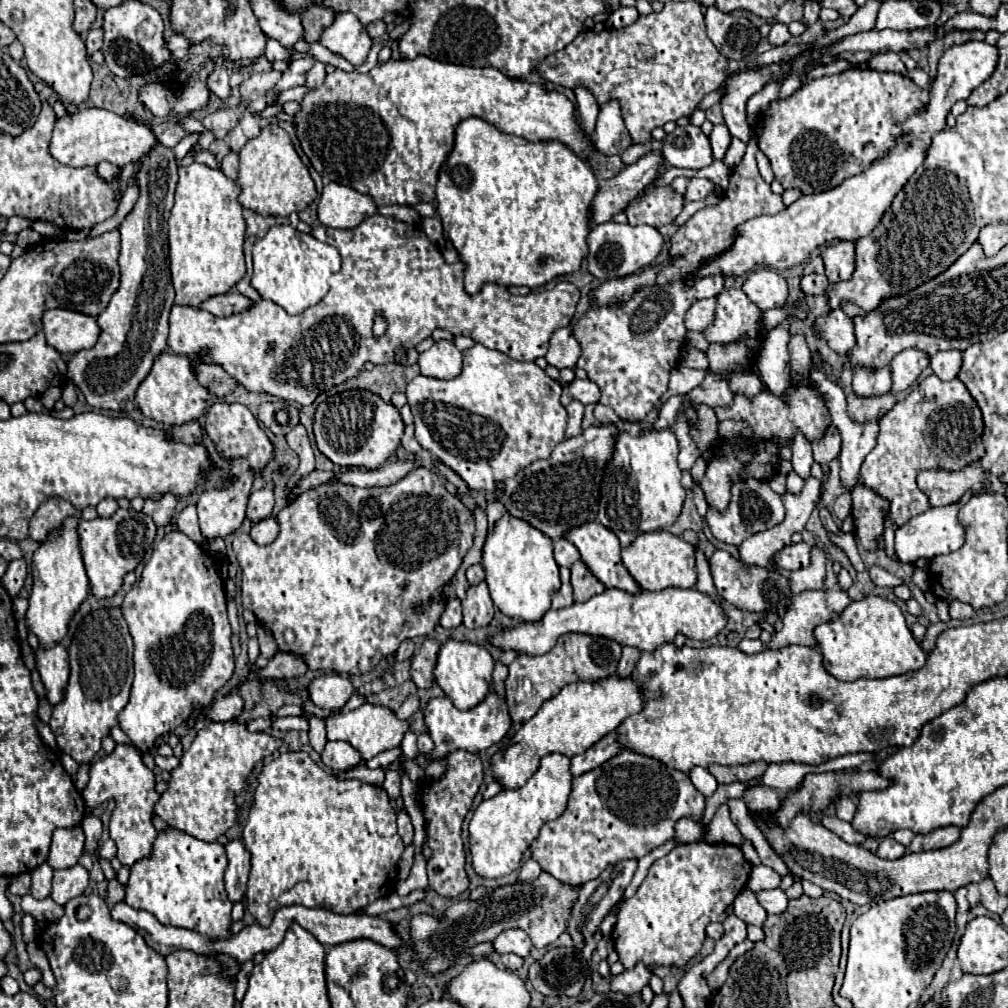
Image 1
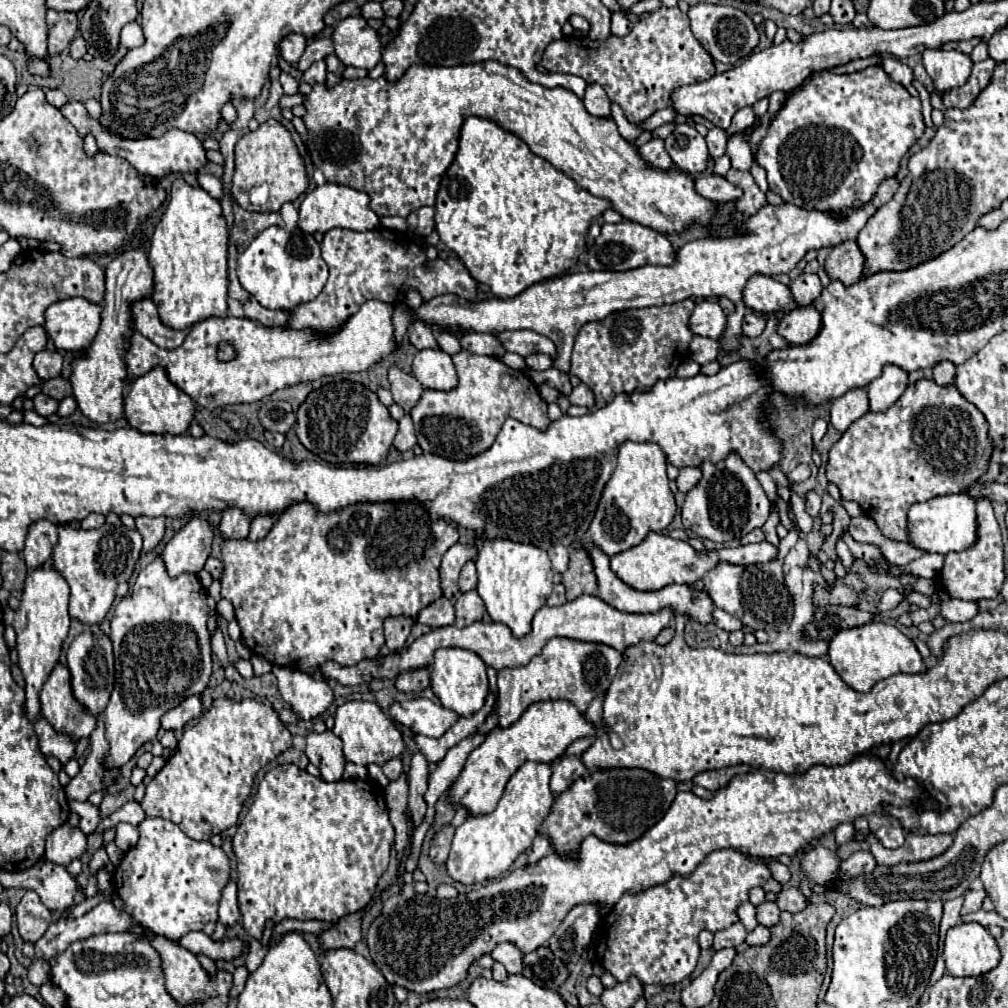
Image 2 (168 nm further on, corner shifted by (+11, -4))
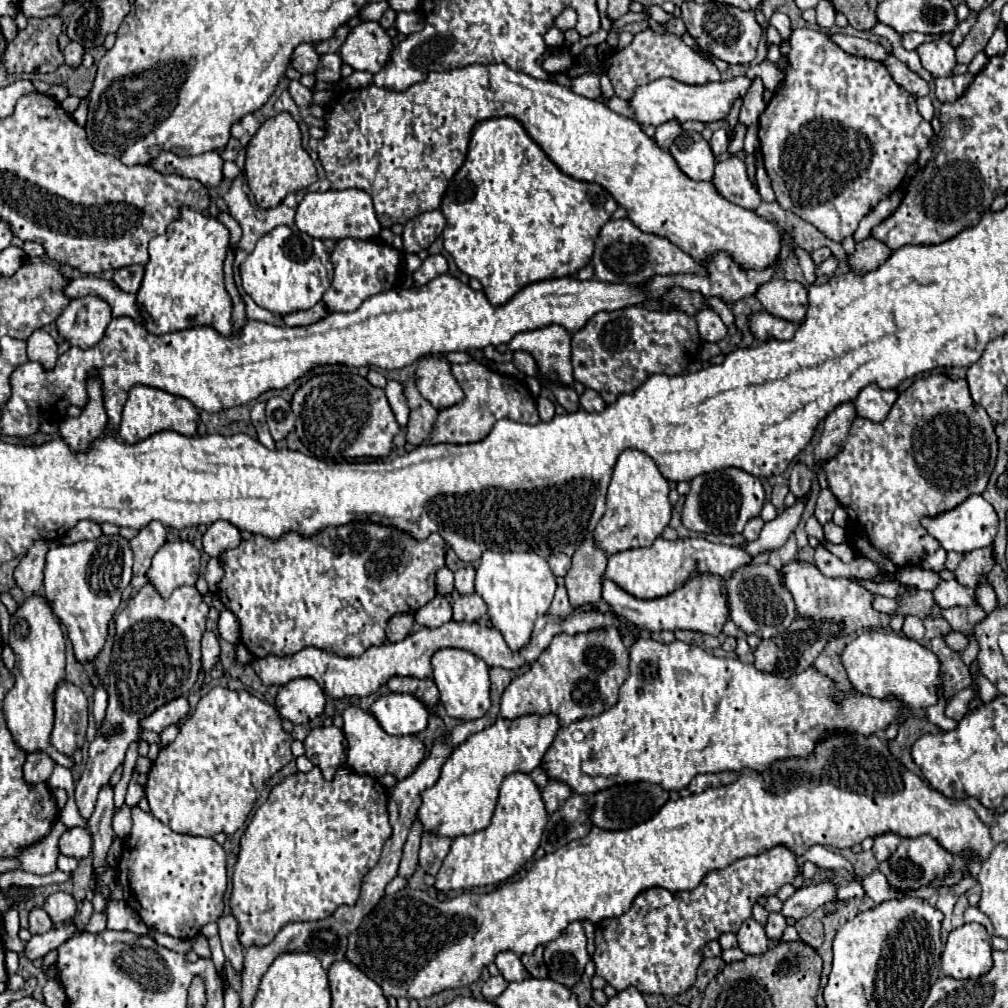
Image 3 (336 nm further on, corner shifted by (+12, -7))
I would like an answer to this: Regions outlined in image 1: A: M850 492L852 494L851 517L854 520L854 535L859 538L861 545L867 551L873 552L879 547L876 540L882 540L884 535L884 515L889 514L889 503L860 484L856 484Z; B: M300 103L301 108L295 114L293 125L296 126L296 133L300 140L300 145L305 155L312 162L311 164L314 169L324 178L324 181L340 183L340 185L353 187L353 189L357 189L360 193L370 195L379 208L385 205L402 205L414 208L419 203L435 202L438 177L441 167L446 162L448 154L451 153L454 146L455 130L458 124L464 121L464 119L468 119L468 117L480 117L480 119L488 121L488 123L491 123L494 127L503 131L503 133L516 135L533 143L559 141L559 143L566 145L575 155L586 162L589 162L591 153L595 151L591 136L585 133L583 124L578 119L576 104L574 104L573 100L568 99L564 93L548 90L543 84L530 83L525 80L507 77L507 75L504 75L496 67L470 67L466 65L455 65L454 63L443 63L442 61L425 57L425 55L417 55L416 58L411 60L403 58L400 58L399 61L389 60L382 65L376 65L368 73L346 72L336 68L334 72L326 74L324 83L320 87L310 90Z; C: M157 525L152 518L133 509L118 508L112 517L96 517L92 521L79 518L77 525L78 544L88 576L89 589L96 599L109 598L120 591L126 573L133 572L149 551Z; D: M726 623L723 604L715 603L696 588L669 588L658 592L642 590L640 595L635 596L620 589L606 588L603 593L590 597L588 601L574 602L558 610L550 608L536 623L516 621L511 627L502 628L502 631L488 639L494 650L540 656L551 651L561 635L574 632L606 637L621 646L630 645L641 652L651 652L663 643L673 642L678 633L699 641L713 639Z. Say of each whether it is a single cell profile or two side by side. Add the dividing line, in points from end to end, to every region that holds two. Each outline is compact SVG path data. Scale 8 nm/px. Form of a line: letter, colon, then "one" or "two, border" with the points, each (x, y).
A: one
B: one
C: one
D: one

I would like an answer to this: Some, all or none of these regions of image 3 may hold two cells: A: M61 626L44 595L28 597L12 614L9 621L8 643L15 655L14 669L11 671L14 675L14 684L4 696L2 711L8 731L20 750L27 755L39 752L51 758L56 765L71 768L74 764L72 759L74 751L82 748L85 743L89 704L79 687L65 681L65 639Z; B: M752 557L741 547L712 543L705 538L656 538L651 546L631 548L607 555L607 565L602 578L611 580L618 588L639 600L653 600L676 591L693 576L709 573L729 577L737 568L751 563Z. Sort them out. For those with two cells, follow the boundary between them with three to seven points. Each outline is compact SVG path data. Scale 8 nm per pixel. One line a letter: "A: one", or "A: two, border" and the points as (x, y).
A: two, border (64, 681), (54, 691), (54, 718), (50, 740), (61, 753), (71, 758)
B: one

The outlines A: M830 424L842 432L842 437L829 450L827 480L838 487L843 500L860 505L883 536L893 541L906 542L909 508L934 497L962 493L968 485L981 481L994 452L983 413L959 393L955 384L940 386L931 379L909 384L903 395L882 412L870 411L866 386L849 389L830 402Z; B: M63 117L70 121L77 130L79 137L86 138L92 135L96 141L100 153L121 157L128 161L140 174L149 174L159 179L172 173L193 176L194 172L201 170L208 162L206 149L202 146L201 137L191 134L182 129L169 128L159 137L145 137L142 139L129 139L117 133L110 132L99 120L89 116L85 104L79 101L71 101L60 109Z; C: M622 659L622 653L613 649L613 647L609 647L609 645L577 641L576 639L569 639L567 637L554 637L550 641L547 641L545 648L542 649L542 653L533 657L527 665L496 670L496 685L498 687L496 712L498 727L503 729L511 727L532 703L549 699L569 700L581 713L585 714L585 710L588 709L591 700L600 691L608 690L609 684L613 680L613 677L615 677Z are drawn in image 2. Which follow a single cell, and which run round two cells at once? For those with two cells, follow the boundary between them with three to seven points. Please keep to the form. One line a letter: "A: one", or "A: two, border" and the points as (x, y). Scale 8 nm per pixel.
A: two, border (869, 409), (856, 419), (842, 432)
B: one
C: one

